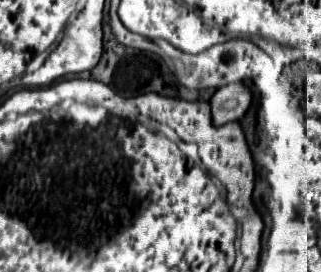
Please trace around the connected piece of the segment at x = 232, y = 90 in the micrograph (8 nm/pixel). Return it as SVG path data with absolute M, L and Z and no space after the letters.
M233 83L233 85L225 85L221 89L215 91L215 95L211 97L211 111L213 111L213 123L225 125L231 121L237 121L245 115L245 111L251 105L251 91L249 87L245 87L243 83Z

